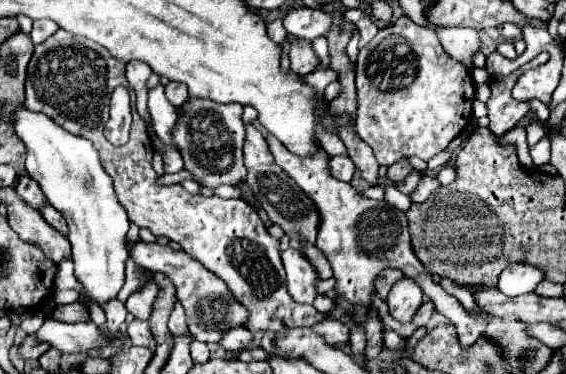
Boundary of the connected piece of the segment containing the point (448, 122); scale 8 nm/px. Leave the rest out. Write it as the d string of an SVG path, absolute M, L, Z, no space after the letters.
M399 17L359 51L357 133L373 149L379 165L393 165L407 155L429 161L441 153L473 119L475 83L469 71L449 57L433 29Z

